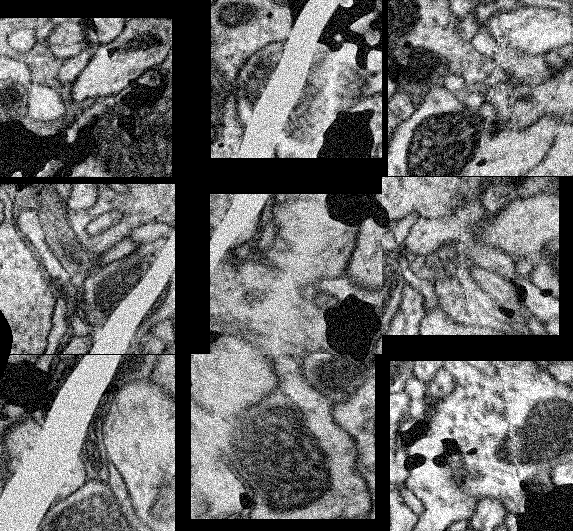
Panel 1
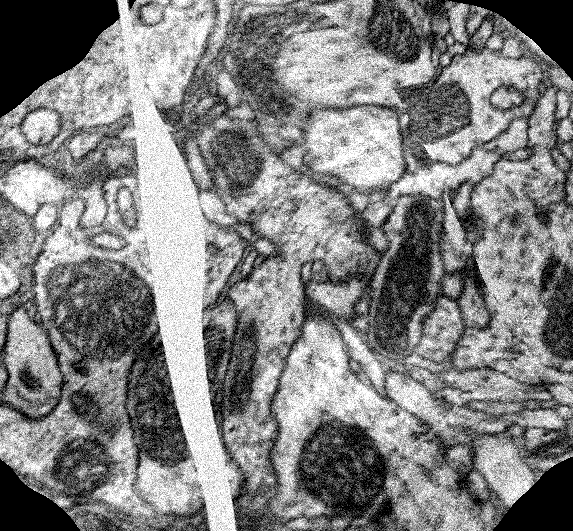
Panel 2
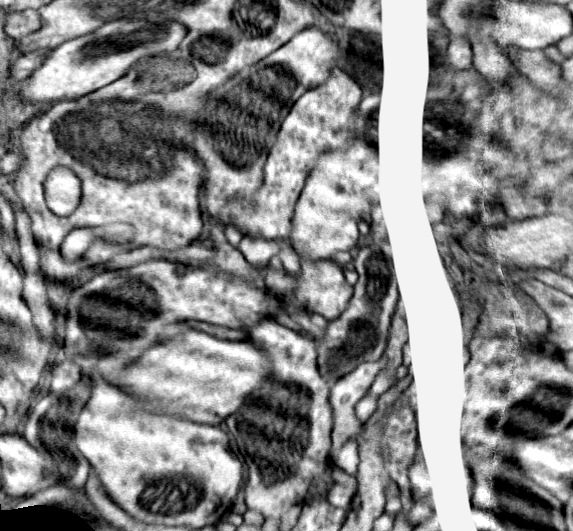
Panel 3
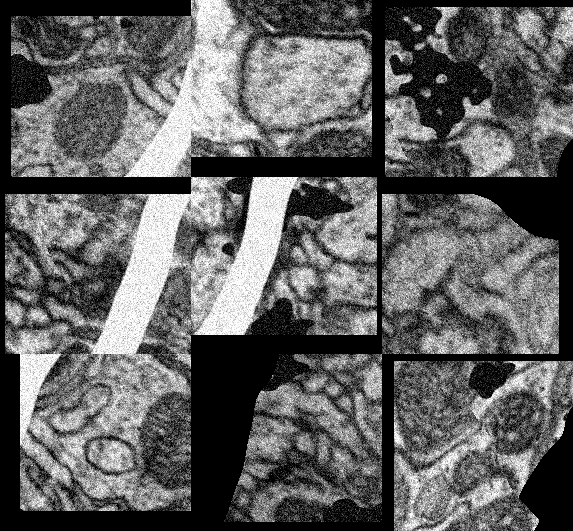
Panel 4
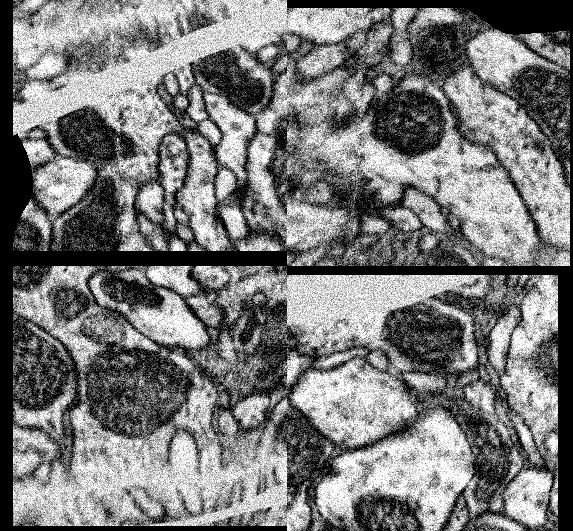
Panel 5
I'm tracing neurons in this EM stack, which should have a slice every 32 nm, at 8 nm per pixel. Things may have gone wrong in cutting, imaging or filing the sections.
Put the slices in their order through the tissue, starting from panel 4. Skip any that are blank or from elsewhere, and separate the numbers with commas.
4, 3, 5, 1, 2

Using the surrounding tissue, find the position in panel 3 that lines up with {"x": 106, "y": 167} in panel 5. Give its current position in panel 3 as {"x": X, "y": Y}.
{"x": 509, "y": 446}

